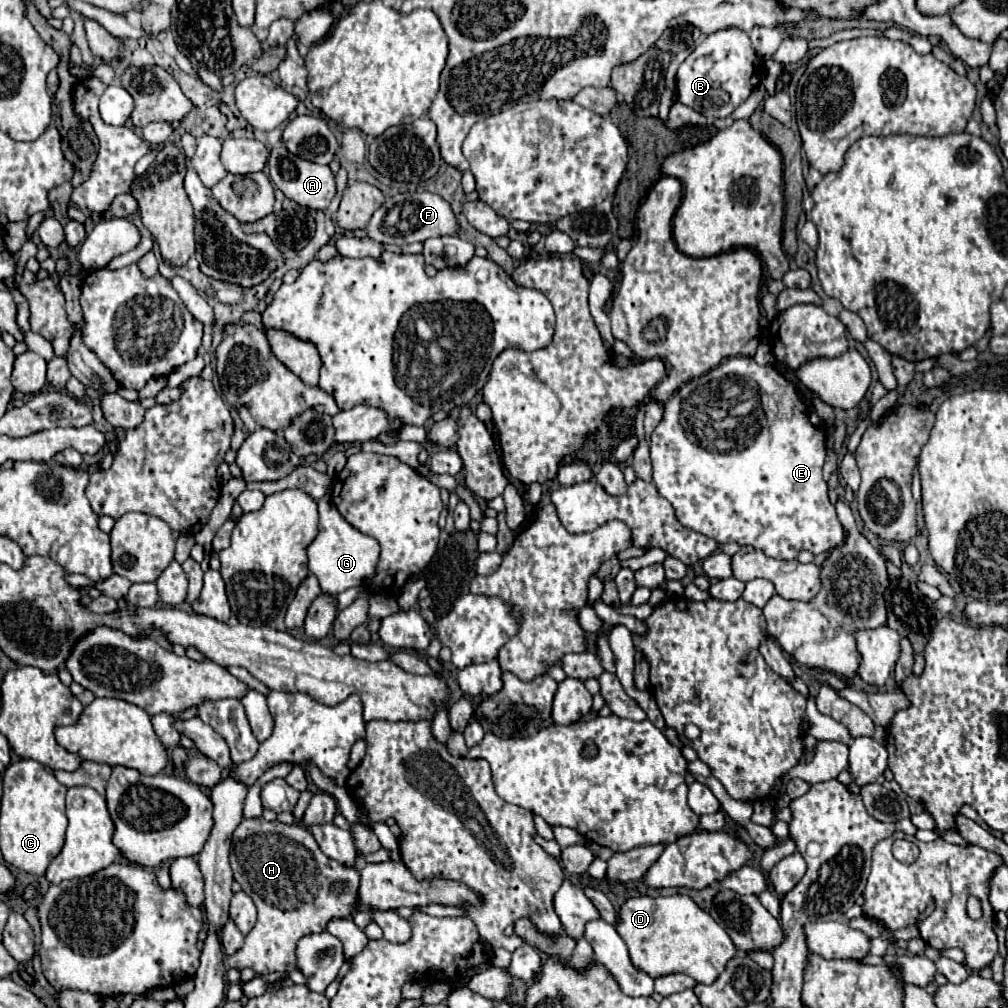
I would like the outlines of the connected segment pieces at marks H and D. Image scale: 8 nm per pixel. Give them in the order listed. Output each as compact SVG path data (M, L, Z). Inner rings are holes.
M262 817L244 819L232 837L230 867L234 881L240 883L242 891L256 903L258 909L258 921L246 935L244 947L232 957L226 957L228 967L238 971L246 967L254 969L258 975L270 971L294 971L296 957L292 957L292 949L296 949L296 941L304 937L304 933L320 933L326 929L330 919L344 919L356 911L356 889L360 885L360 873L324 855L316 845L312 833L296 823L286 825L280 821L264 821Z
M688 895L630 897L616 915L616 931L628 945L632 965L652 979L670 973L686 973L698 983L712 983L736 953L728 933Z

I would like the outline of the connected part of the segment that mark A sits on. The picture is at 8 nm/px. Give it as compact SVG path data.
M278 147L270 151L270 159L268 159L268 171L270 171L270 179L274 181L274 185L292 201L296 201L302 207L308 209L316 209L316 211L326 211L330 201L336 195L336 183L334 183L334 173L330 171L328 165L316 165L312 161L300 159L292 153L288 153L288 149Z

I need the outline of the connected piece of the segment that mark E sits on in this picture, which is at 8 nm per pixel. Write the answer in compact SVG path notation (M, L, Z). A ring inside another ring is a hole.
M732 357L728 361L734 361L734 367L730 371L724 361L724 373L752 377L752 381L760 381L760 389L768 389L768 393L772 393L768 433L764 433L752 449L744 449L744 453L708 453L708 449L700 449L700 445L692 445L692 441L684 437L684 429L680 429L680 405L684 405L684 397L688 397L688 393L684 393L684 389L676 391L674 397L666 401L664 417L650 437L654 485L658 487L658 493L672 503L676 517L684 527L712 537L718 543L752 545L774 559L796 559L800 551L818 555L836 547L844 541L846 529L836 517L834 505L828 499L828 485L822 477L826 459L826 433L823 428L826 427L812 409L806 409L796 393L796 387L776 369L770 365L760 367L752 357Z

